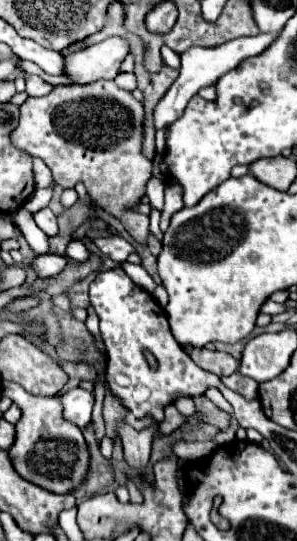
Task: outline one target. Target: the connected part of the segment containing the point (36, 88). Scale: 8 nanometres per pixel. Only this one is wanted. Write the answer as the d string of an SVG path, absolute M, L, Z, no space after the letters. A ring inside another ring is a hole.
M28 76L28 80L26 80L26 92L28 92L28 96L40 98L40 96L46 96L46 94L52 92L52 84L44 82L40 76Z

